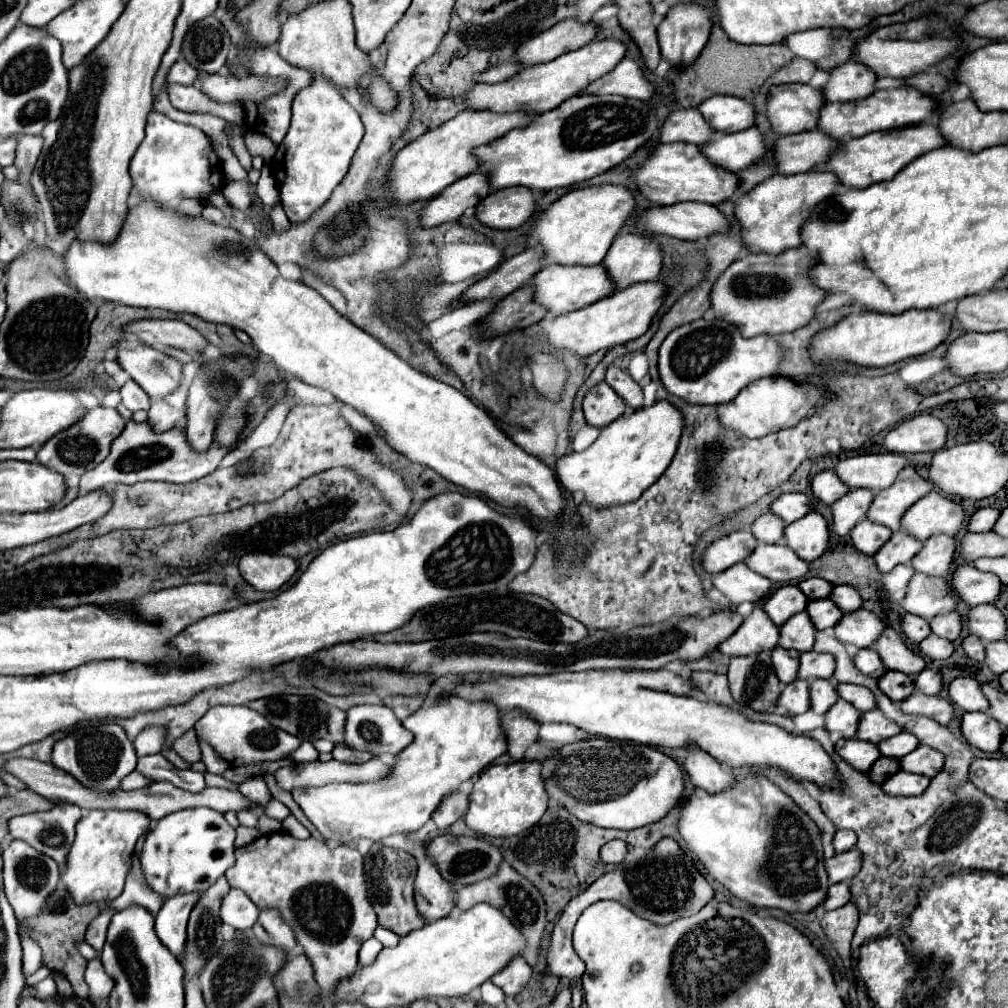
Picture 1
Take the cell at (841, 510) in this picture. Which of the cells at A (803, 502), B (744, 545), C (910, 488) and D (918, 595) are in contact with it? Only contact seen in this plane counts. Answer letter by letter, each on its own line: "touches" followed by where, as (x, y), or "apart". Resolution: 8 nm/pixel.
A: apart
B: apart
C: touches (870, 506)
D: apart

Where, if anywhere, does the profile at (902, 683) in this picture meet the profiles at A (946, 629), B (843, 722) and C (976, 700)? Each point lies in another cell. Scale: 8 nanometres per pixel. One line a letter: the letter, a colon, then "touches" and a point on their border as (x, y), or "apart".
A: apart
B: apart
C: apart

